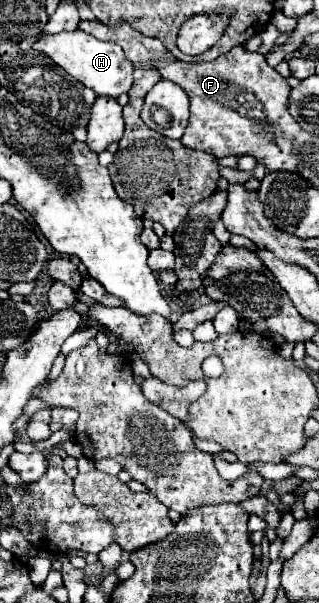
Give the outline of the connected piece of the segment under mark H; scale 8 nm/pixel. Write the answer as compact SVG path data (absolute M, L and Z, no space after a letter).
M73 30L73 32L57 32L57 34L41 34L41 38L33 44L35 50L49 56L57 66L61 66L67 74L71 74L81 84L93 88L99 96L113 96L119 98L119 94L129 92L133 84L133 64L125 58L121 46L113 42L101 42L95 36Z

